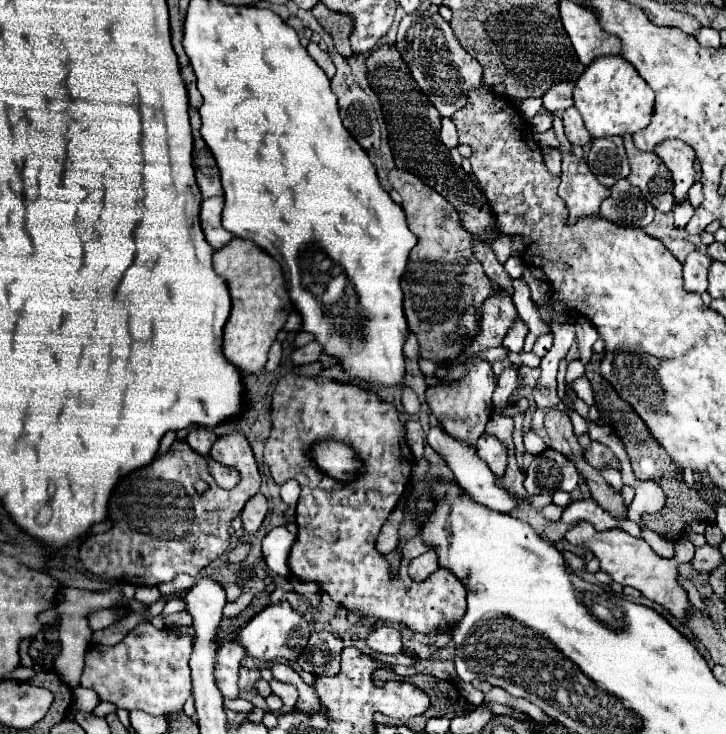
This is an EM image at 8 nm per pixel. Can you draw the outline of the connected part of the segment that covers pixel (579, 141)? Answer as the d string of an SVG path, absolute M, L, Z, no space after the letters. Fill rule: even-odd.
M576 107L566 109L566 111L562 113L562 121L564 121L564 133L566 133L566 137L568 137L570 143L580 145L580 147L584 147L584 145L590 143L592 137L590 137L590 133L586 131L584 121L582 121L582 115L578 113Z

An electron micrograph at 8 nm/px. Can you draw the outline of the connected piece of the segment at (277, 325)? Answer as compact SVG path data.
M236 237L220 251L214 251L214 271L226 279L232 295L232 313L224 327L224 355L242 373L258 373L264 369L266 355L292 307L280 263L250 239Z

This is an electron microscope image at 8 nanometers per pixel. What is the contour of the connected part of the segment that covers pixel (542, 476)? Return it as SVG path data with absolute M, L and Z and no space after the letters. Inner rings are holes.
M546 449L534 457L530 469L526 471L524 487L530 495L544 495L554 491L574 491L578 487L578 471L570 459L562 453Z

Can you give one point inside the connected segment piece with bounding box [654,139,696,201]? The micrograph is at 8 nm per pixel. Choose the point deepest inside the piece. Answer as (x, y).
(679, 157)

